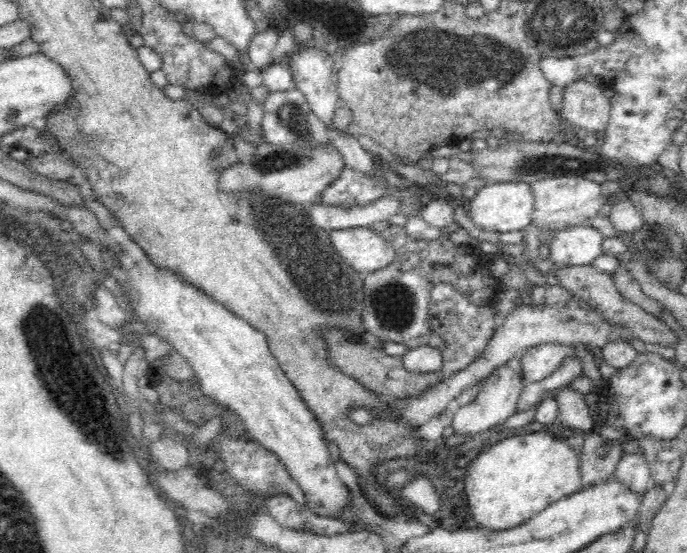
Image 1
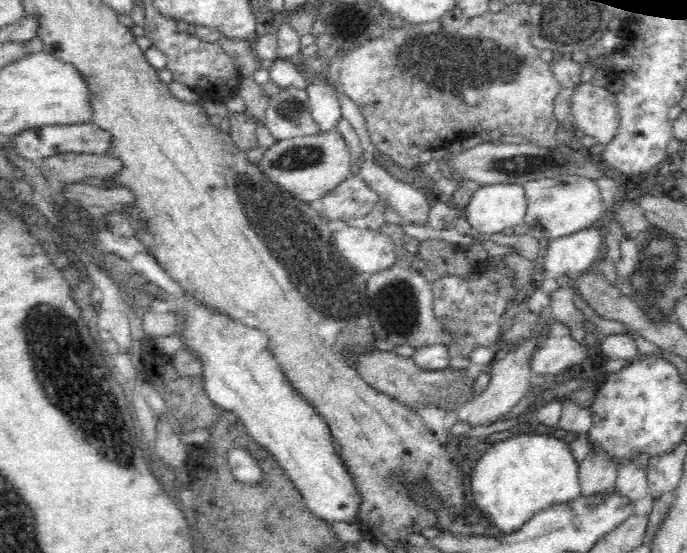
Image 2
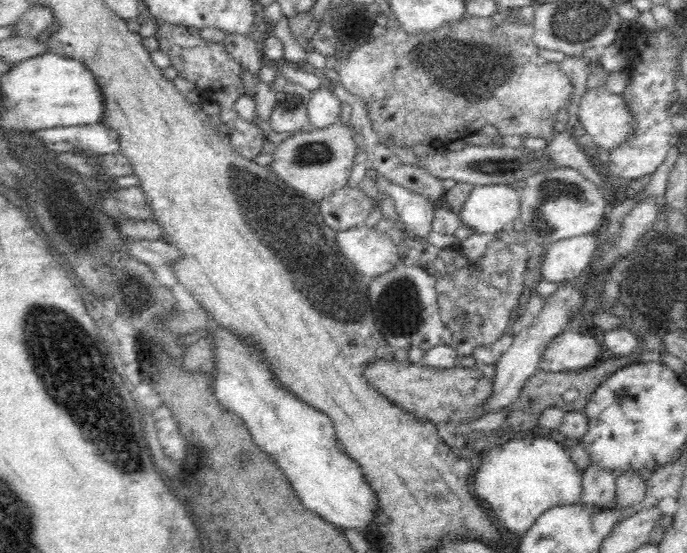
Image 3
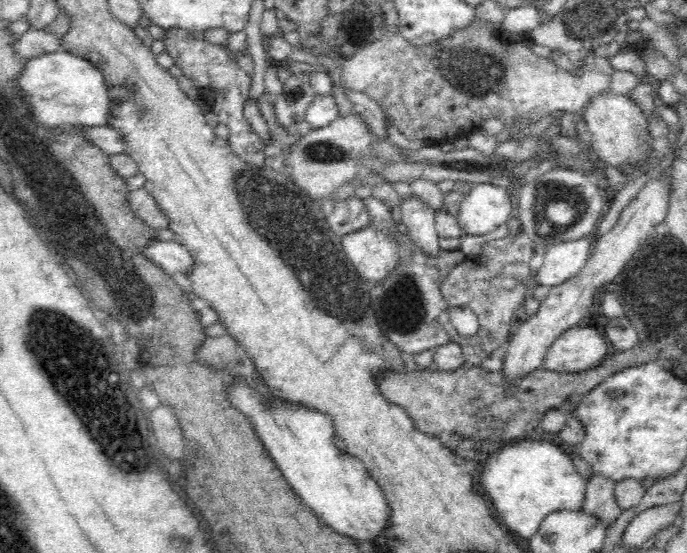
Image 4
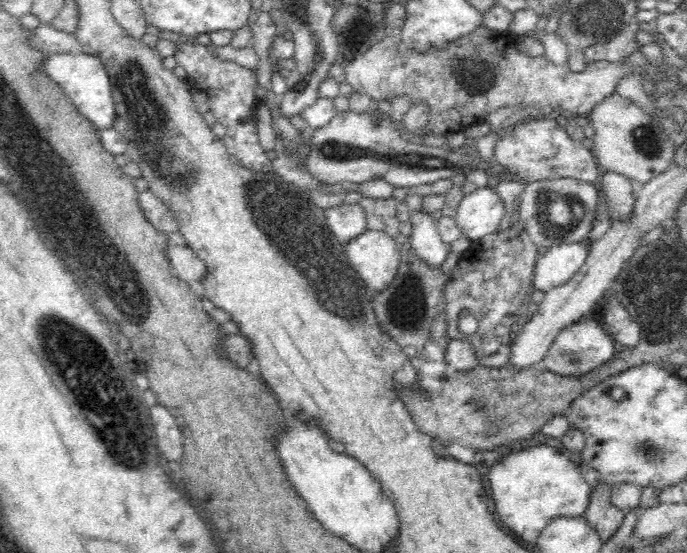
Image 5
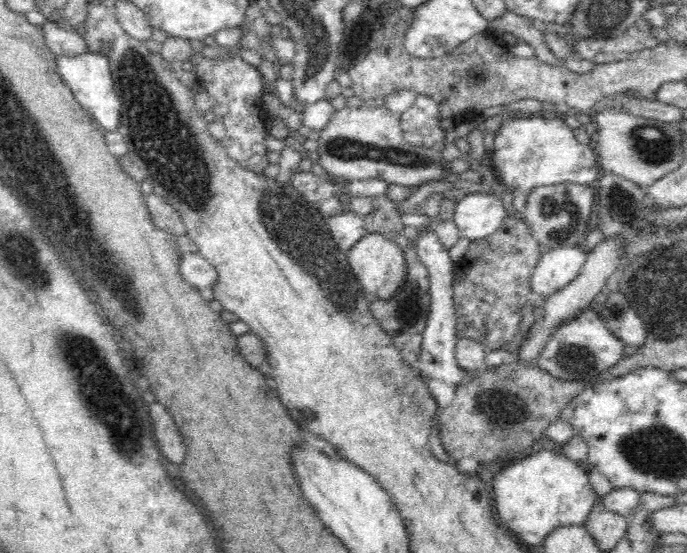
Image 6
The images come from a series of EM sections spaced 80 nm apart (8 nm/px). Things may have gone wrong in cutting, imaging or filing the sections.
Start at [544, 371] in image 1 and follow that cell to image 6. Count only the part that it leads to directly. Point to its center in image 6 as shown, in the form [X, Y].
[578, 351]

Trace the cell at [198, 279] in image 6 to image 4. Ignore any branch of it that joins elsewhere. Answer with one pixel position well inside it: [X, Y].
[175, 259]

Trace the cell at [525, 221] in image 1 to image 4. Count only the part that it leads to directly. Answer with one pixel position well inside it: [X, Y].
[488, 207]

